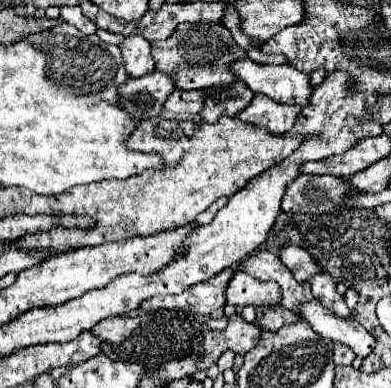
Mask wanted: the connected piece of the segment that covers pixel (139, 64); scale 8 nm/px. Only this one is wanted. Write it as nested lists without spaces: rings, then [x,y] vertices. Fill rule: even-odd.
[[[129,35],[123,41],[121,51],[123,51],[127,73],[131,77],[143,77],[143,75],[155,71],[155,59],[151,55],[151,43],[147,39],[141,39],[141,35]]]

